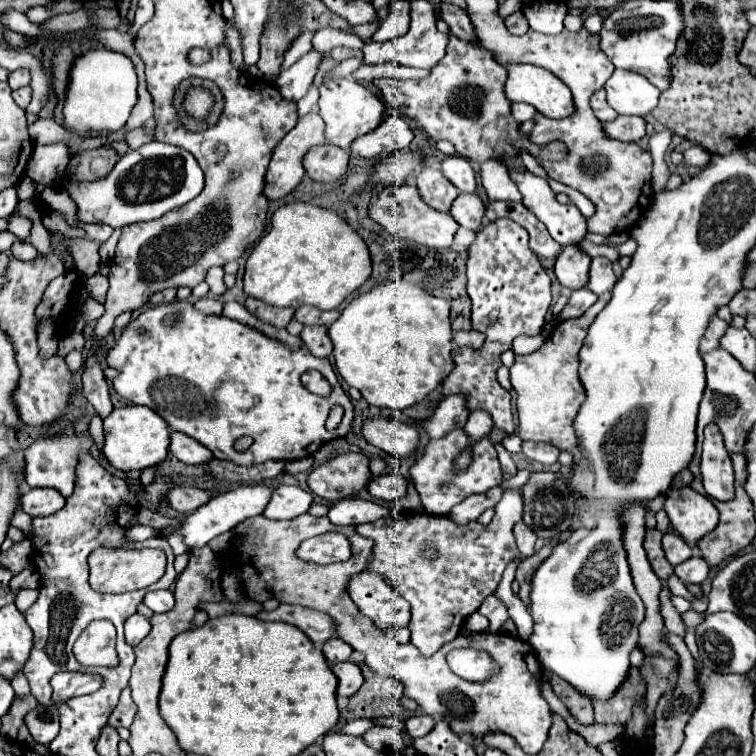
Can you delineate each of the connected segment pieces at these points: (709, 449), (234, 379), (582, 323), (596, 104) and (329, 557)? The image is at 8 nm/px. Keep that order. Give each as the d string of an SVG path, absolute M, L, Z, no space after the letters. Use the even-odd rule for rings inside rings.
M717 425L705 427L705 441L703 441L703 457L701 457L701 475L703 487L707 495L719 501L734 498L734 471L723 447L723 435L719 435Z
M177 301L177 303L163 303L153 309L143 311L137 319L129 323L127 329L123 329L119 341L113 349L107 351L107 363L121 371L119 377L113 379L115 391L135 403L145 405L153 409L157 415L165 419L165 423L181 431L199 443L203 443L215 459L231 461L237 465L259 465L267 461L293 461L295 455L313 455L319 451L325 443L347 437L351 431L351 419L353 419L353 403L341 389L341 407L345 409L343 421L335 431L325 429L327 417L319 417L329 413L331 407L331 395L321 397L311 391L307 391L299 377L307 369L317 369L321 375L331 383L333 393L333 381L337 379L331 363L327 359L319 359L311 355L303 345L299 349L289 349L283 341L277 341L273 337L263 335L261 331L243 325L239 321L233 321L223 315L203 315L193 309L189 301ZM167 315L177 315L177 321L173 325L163 325L163 319ZM139 329L145 329L145 335L139 333ZM243 435L253 437L253 445L239 453L235 449L235 441Z
M599 297L593 307L589 307L581 317L567 319L553 327L551 335L545 339L541 349L531 355L517 357L511 367L513 389L517 391L517 413L519 413L519 429L517 435L523 441L543 441L555 445L557 449L573 451L573 457L579 459L577 437L573 431L573 417L577 415L585 391L577 377L579 367L579 349L587 335L589 325L597 317L597 313L607 305L607 297Z
M601 89L601 91L595 91L593 95L591 95L591 109L593 109L593 113L597 115L597 119L599 121L605 121L607 123L607 119L615 119L617 117L617 113L609 107L609 103L605 101L605 91Z
M325 533L311 537L299 545L299 551L295 551L303 561L315 563L315 565L329 565L337 561L347 561L351 557L349 541L341 533Z

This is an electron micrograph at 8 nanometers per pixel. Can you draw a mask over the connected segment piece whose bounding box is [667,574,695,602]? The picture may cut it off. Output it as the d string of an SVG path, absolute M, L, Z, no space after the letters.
M674 574L667 580L668 587L673 595L681 596L692 602L695 597L687 590L681 580Z

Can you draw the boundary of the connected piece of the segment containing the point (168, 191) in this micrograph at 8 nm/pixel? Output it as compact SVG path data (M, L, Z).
M159 141L125 153L105 179L93 183L67 183L67 191L77 203L77 219L81 223L107 223L115 229L139 221L159 219L195 199L201 189L203 171L195 157L179 147Z

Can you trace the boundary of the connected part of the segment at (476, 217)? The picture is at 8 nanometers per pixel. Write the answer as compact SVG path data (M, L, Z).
M459 193L459 197L453 201L449 213L453 215L453 219L457 219L457 223L461 227L477 231L483 223L485 205L481 203L477 193Z

